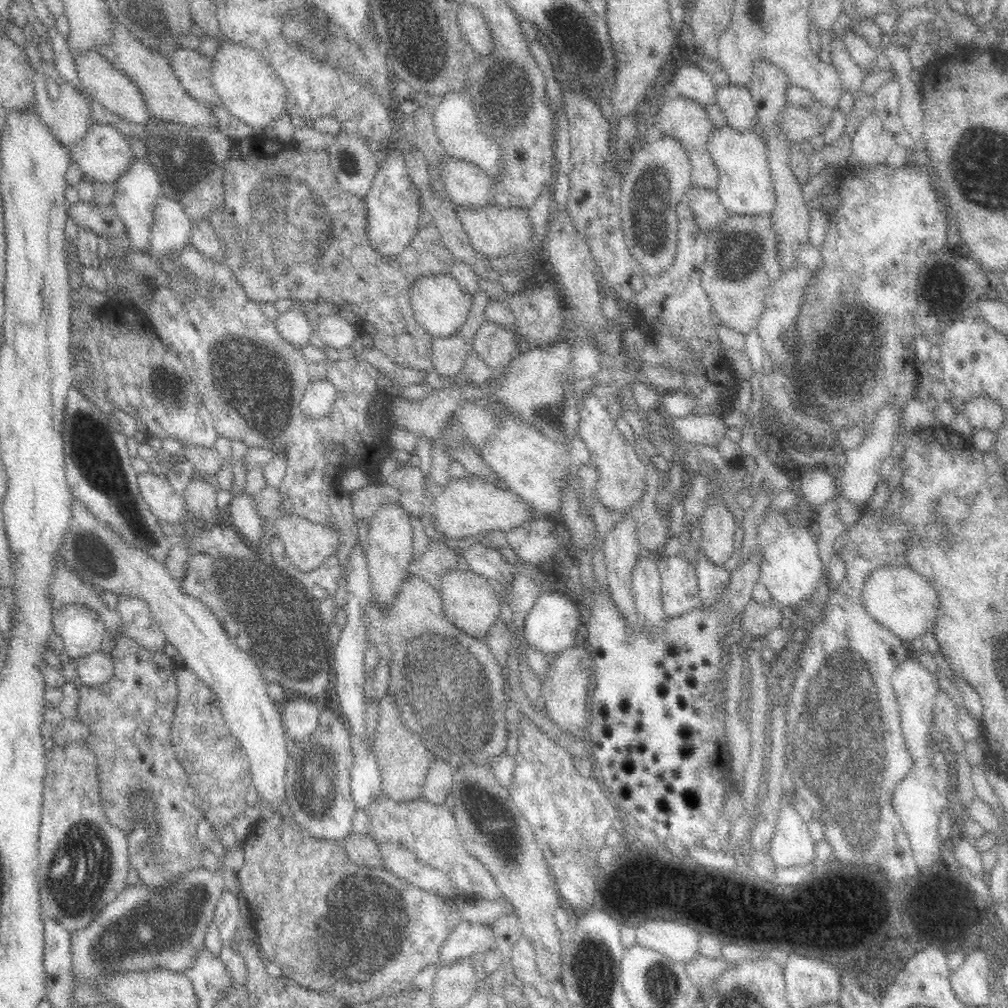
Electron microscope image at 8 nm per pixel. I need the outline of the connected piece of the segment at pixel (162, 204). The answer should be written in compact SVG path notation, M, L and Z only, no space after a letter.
M158 197L152 209L148 253L153 258L160 258L166 253L178 253L180 248L189 246L192 225L181 204L168 197Z

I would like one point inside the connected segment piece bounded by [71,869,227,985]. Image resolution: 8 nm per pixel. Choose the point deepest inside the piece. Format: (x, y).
(140, 931)

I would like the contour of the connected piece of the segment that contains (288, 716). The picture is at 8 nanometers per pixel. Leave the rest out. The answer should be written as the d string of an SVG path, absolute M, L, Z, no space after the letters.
M304 696L288 700L288 704L286 702L286 706L281 708L281 716L286 736L304 740L315 731L320 713L314 704L314 699Z

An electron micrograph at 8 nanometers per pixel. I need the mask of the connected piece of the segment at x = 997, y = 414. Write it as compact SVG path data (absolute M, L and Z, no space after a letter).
M984 397L966 402L962 414L976 434L982 431L998 431L1005 422L1005 414L1000 411L1000 407Z

